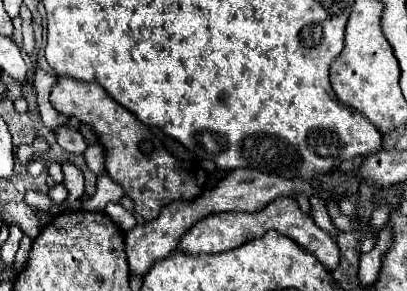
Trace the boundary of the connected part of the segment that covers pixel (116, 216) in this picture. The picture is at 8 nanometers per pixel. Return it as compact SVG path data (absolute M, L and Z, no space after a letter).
M117 202L107 204L104 212L123 232L127 232L127 230L131 230L131 228L135 226L135 216L133 216L131 212L127 212L127 210L125 210L121 204L117 204Z

